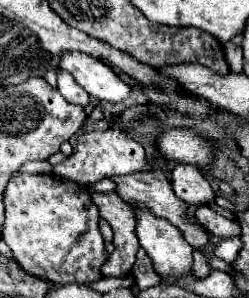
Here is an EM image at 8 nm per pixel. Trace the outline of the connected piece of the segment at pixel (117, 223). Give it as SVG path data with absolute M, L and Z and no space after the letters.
M88 189L92 201L96 203L102 219L110 223L114 229L114 253L104 263L104 277L124 277L132 271L136 261L136 253L140 249L136 239L136 217L134 211L124 203L118 193L100 193L96 189Z

